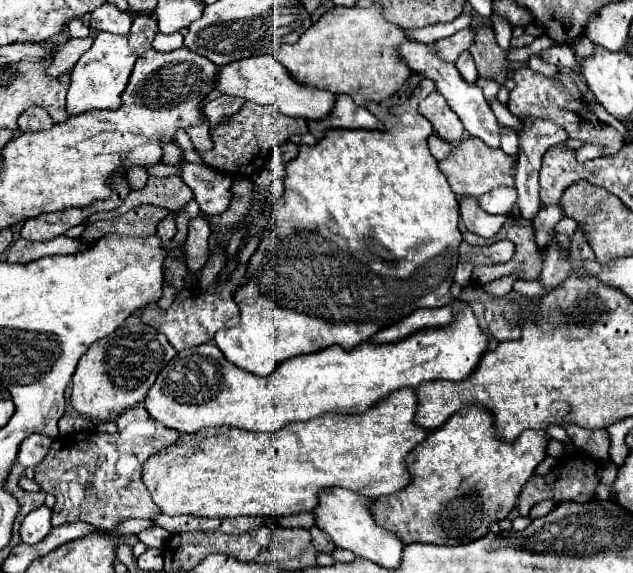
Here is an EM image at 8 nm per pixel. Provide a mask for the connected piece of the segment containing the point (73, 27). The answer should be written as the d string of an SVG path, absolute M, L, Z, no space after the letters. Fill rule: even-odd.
M74 18L68 22L68 34L70 34L70 38L86 38L90 34L90 30L88 30L88 26L82 24L82 20Z

